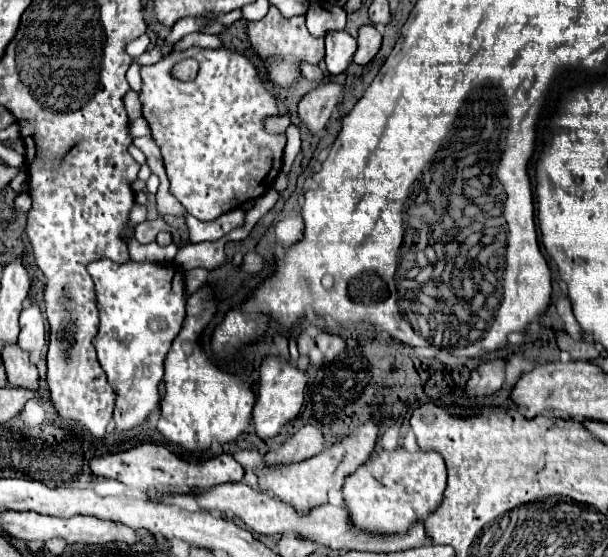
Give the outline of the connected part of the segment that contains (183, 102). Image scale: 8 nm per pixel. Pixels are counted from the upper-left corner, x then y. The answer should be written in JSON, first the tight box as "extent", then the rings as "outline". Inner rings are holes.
{"extent":[142,47,286,221],"outline":[[[190,47],[180,53],[170,53],[166,59],[142,67],[142,115],[146,117],[152,137],[162,151],[164,167],[170,179],[170,193],[186,207],[190,215],[200,221],[212,221],[218,215],[238,209],[242,203],[250,199],[258,199],[264,195],[282,167],[282,151],[286,145],[286,137],[282,135],[268,135],[262,129],[262,119],[266,115],[276,115],[276,99],[264,89],[262,81],[258,79],[256,67],[244,57],[228,49],[202,49]],[[192,57],[198,61],[200,71],[192,81],[180,81],[172,77],[172,67]]]}

